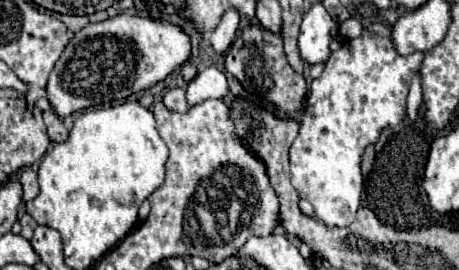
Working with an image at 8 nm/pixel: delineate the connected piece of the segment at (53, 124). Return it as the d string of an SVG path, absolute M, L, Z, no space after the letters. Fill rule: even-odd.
M52 110L44 112L44 124L48 128L48 136L52 142L64 142L68 138L68 130L64 128L62 120Z

